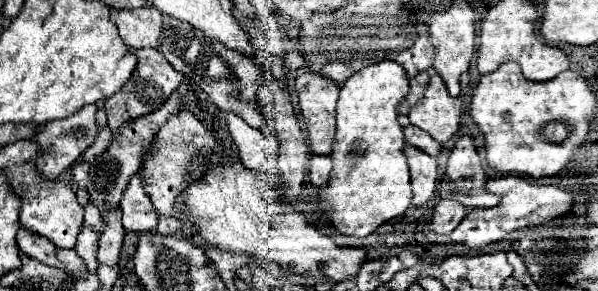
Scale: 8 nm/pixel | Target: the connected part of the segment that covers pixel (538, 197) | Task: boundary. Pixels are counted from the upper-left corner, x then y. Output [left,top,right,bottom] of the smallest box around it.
[449,176,575,248]

